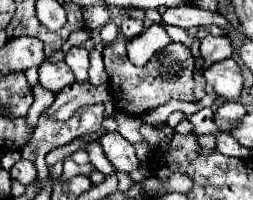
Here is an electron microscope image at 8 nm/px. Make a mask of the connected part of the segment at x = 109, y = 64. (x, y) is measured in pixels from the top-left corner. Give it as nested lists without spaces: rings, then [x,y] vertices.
[[[125,17],[121,23],[121,39],[117,39],[115,43],[111,43],[109,47],[105,47],[103,51],[103,59],[105,59],[105,67],[107,73],[111,75],[111,89],[115,95],[115,103],[121,111],[129,113],[129,115],[143,115],[159,105],[165,105],[167,101],[195,101],[193,95],[193,57],[191,51],[183,45],[183,43],[171,43],[169,47],[161,49],[147,65],[143,67],[135,67],[127,57],[125,57],[125,43],[139,35],[143,31],[143,23],[139,19],[133,17]]]

